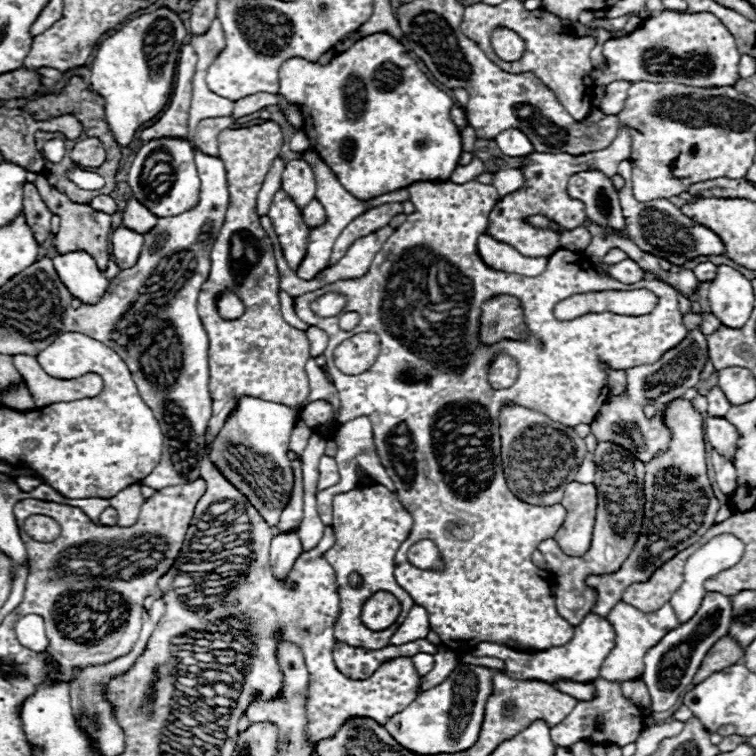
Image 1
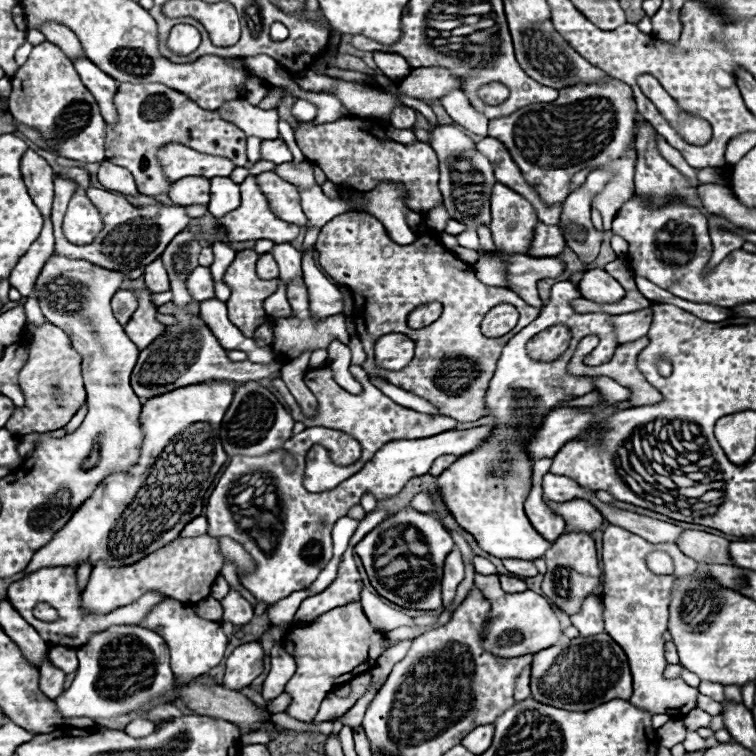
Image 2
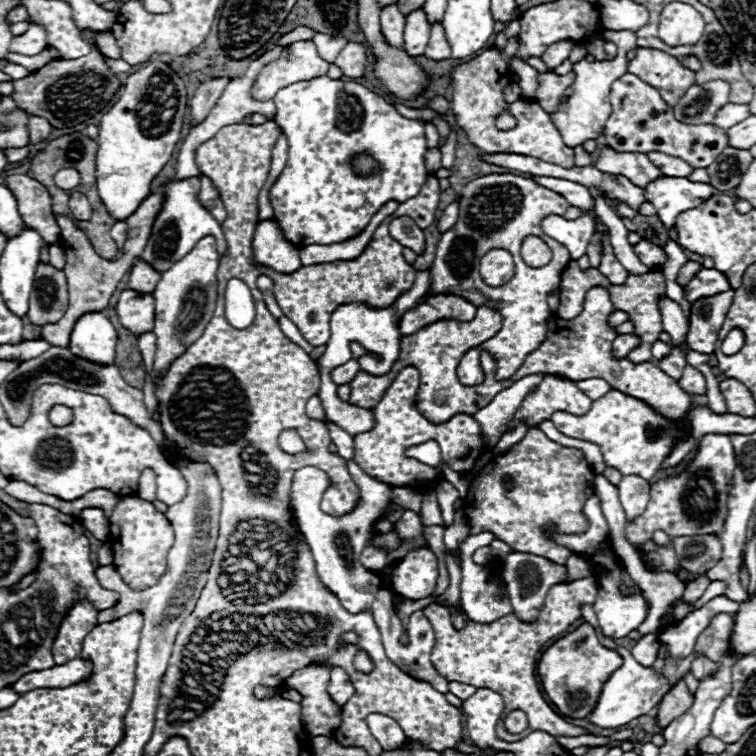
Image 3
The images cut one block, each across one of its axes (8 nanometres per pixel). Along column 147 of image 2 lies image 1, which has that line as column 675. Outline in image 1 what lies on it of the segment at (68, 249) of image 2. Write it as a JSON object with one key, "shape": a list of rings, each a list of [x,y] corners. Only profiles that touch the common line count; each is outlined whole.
{"shape":[[[622,162],[618,166],[618,174],[626,180],[624,188],[618,190],[620,194],[620,206],[624,212],[624,224],[626,234],[632,238],[632,242],[658,258],[664,258],[676,266],[684,266],[688,260],[694,260],[698,256],[720,256],[724,254],[724,244],[716,232],[710,232],[710,228],[694,222],[692,218],[684,216],[680,208],[676,208],[670,200],[650,200],[650,202],[638,202],[632,196],[630,188],[630,162]]]}

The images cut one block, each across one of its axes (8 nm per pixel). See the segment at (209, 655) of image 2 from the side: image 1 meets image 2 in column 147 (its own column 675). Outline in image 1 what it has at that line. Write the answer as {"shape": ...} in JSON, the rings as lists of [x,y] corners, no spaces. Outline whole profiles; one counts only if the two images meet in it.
{"shape":[[[618,602],[610,610],[610,616],[606,616],[606,620],[610,620],[610,624],[614,626],[614,632],[616,632],[616,646],[612,648],[610,656],[606,656],[606,660],[602,662],[602,668],[600,668],[600,678],[606,678],[606,680],[636,680],[636,678],[640,678],[644,672],[644,654],[654,644],[658,644],[658,640],[662,640],[662,636],[666,632],[670,632],[670,628],[678,628],[678,624],[680,624],[670,604],[664,604],[656,612],[644,614],[626,602]]]}

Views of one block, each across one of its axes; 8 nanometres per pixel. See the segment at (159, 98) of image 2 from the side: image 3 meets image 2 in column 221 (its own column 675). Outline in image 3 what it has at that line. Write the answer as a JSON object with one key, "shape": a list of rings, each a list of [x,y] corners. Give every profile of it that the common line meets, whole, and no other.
{"shape":[[[626,72],[618,80],[614,80],[610,90],[610,104],[612,104],[612,114],[606,120],[606,128],[602,136],[606,138],[606,146],[614,148],[616,152],[634,152],[634,154],[664,152],[686,160],[694,168],[706,168],[728,146],[726,140],[728,130],[714,128],[714,124],[678,122],[674,118],[672,108],[662,100],[658,90],[650,88],[644,80],[640,80],[632,72]]]}

